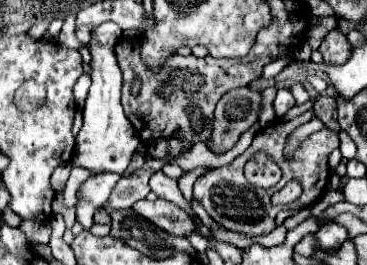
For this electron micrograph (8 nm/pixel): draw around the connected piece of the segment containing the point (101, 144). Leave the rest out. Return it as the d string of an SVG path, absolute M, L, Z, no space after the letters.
M102 23L92 29L92 39L88 43L88 51L92 55L90 69L92 69L92 87L88 91L86 107L84 107L84 125L76 137L76 149L72 163L82 165L94 173L104 173L104 171L114 171L114 173L124 173L128 167L140 137L134 131L132 123L124 115L120 95L122 95L122 71L116 61L114 47L122 39L122 29L116 23Z

